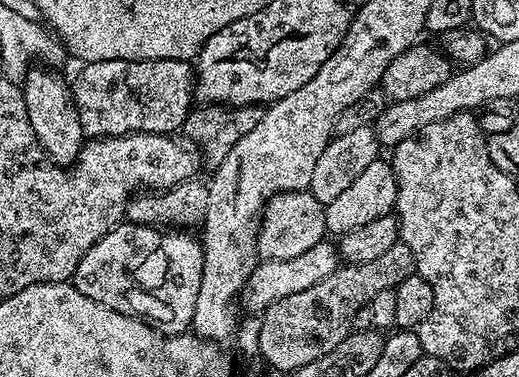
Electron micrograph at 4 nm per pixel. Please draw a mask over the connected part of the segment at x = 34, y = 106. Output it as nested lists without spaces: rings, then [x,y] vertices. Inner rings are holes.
[[[31,68],[22,79],[21,91],[26,101],[30,127],[51,159],[60,166],[70,167],[80,157],[84,144],[84,134],[75,100],[67,82],[64,83],[54,74],[38,68]]]

